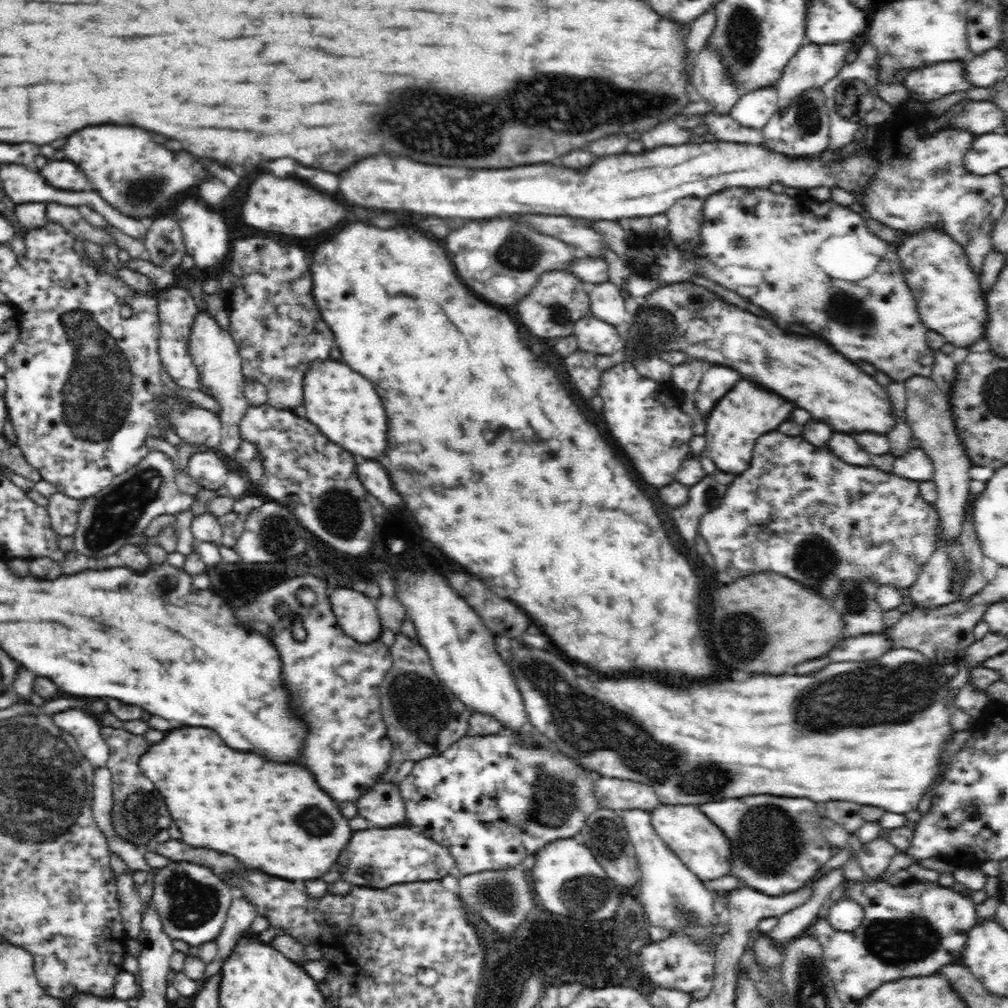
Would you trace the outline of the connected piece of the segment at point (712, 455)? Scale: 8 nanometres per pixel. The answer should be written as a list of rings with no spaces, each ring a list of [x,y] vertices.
[[[748,380],[736,382],[736,386],[723,396],[722,400],[712,407],[706,416],[705,448],[702,455],[708,456],[720,470],[739,474],[750,466],[756,440],[776,430],[782,422],[790,418],[794,410],[792,402],[766,392],[760,386],[754,386]]]

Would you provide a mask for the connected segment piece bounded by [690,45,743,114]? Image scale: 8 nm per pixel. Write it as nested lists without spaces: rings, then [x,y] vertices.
[[[706,45],[706,50],[696,56],[690,78],[694,78],[694,90],[698,91],[700,99],[712,105],[714,114],[730,114],[730,108],[743,95],[742,88],[732,82],[730,75],[717,50]]]

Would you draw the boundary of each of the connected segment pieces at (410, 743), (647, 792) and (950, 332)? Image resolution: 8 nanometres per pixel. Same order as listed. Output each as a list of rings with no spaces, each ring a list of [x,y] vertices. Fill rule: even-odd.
[[[401,632],[394,633],[394,635],[395,641],[390,649],[393,665],[385,680],[382,681],[379,690],[381,711],[385,719],[385,725],[388,727],[390,743],[393,744],[393,756],[390,758],[390,768],[388,770],[388,775],[390,776],[396,775],[406,760],[412,760],[416,763],[420,760],[431,758],[436,754],[434,750],[438,746],[437,743],[442,740],[440,734],[442,734],[442,730],[449,728],[446,725],[446,722],[448,722],[448,705],[450,705],[450,720],[454,720],[459,726],[456,734],[458,734],[460,741],[467,734],[469,718],[470,714],[472,714],[472,711],[467,708],[465,703],[456,695],[453,695],[451,690],[437,677],[425,647],[417,639],[411,639]]]
[[[601,777],[594,787],[600,808],[616,812],[635,809],[651,812],[652,808],[660,804],[654,790],[638,782]]]
[[[926,230],[918,234],[902,233],[896,243],[897,254],[901,258],[902,269],[905,272],[909,287],[914,288],[914,299],[917,300],[918,312],[926,328],[942,334],[948,342],[960,347],[969,347],[982,338],[986,328],[986,294],[979,282],[979,274],[970,267],[964,247],[958,244],[950,235],[942,232]]]

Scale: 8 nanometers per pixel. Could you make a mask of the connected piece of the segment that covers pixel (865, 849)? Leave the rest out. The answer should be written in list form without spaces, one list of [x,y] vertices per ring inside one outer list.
[[[873,839],[862,844],[859,850],[853,851],[867,880],[878,880],[886,872],[890,860],[896,852],[896,847],[885,839]]]

